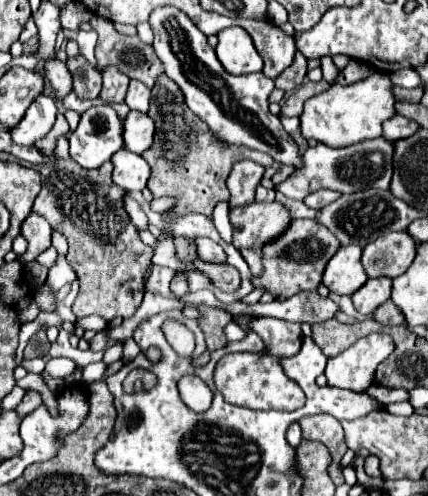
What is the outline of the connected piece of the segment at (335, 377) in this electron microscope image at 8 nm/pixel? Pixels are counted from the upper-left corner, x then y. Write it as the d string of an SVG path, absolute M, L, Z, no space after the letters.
M370 333L336 357L330 357L324 369L330 387L366 391L376 367L394 351L394 341L386 333Z

